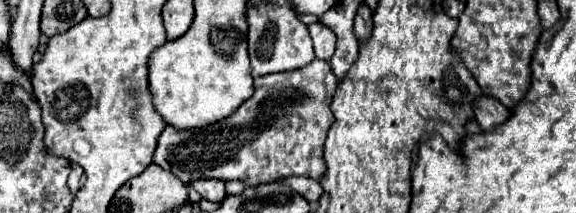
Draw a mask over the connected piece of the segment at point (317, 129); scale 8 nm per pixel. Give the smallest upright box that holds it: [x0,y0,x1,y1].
[154,59,336,187]

